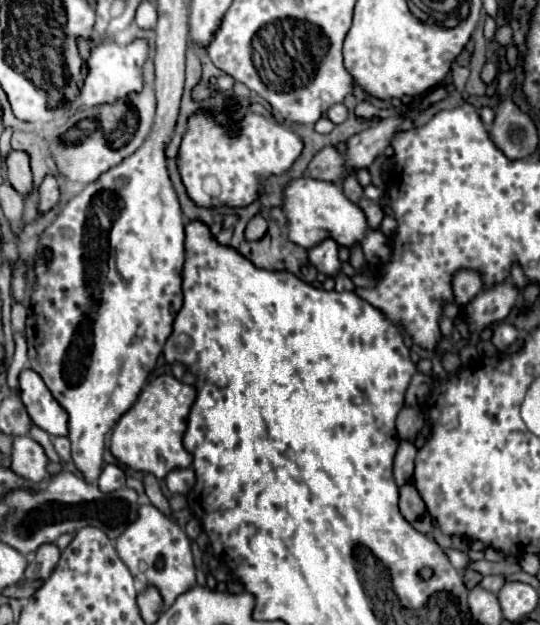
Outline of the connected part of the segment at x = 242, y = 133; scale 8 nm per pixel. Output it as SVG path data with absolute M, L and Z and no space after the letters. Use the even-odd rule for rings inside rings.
M203 107L203 109L197 109L193 115L189 115L187 119L187 129L181 139L181 147L177 151L177 169L185 185L185 191L195 205L207 207L207 209L211 207L239 209L257 201L261 197L263 179L271 175L283 175L285 171L289 171L289 167L299 159L301 151L303 151L303 143L295 131L269 121L267 117L259 113L249 111L245 113L243 119L235 121L233 125L225 125L215 119L213 109Z

